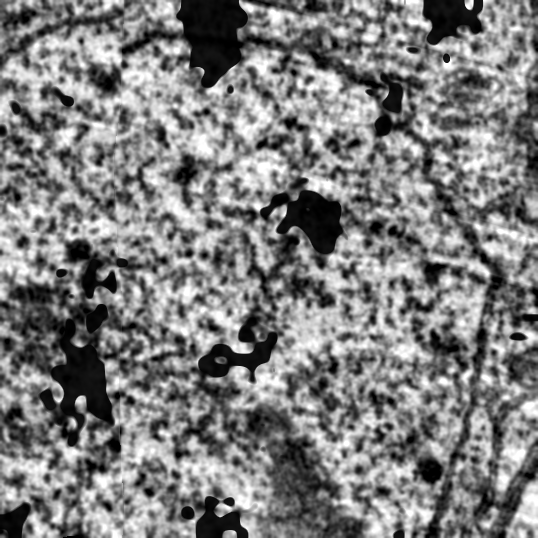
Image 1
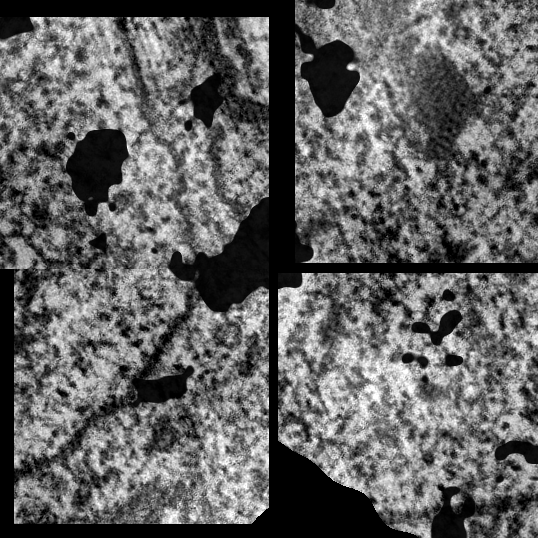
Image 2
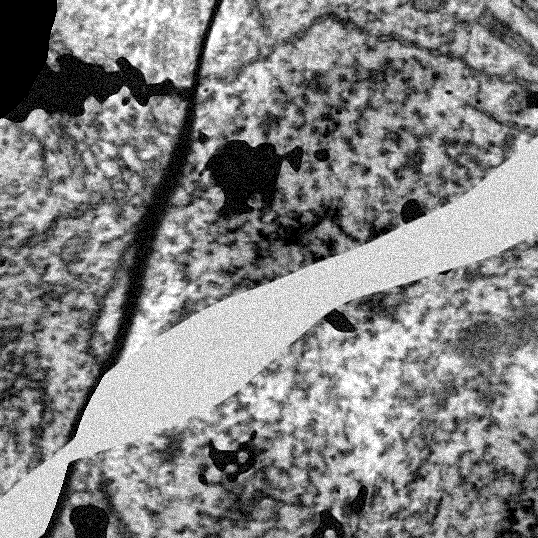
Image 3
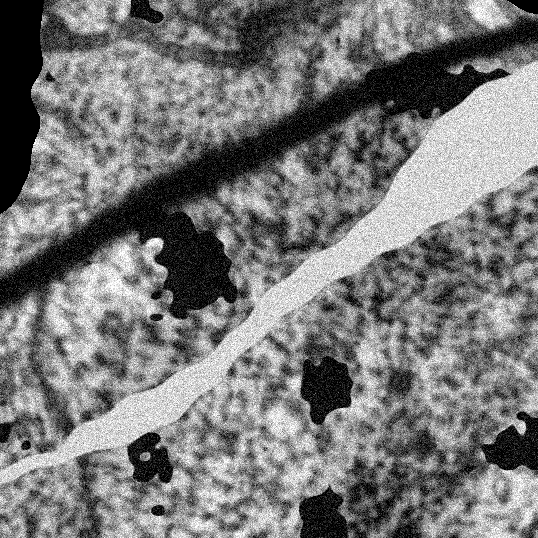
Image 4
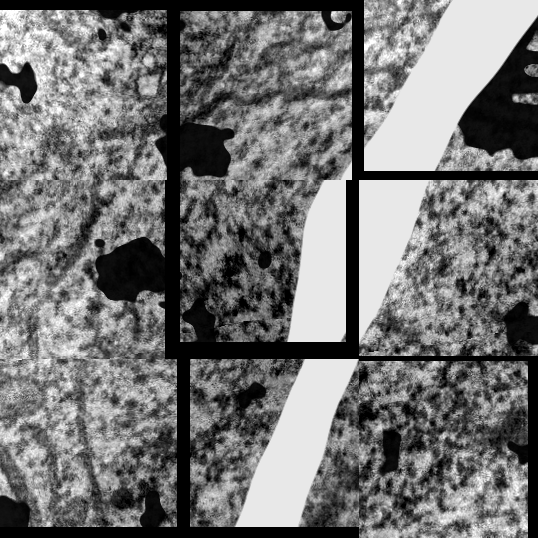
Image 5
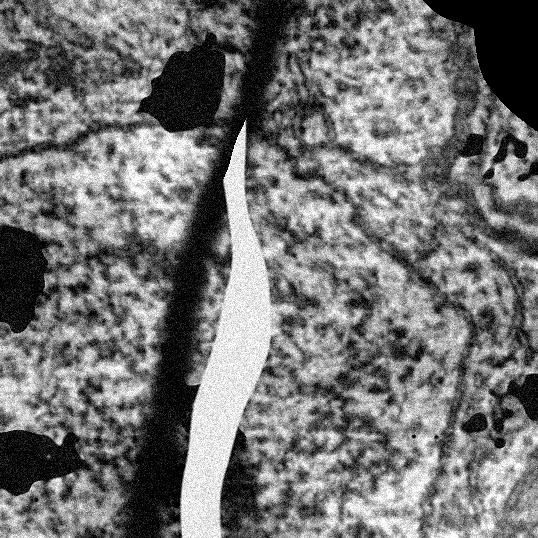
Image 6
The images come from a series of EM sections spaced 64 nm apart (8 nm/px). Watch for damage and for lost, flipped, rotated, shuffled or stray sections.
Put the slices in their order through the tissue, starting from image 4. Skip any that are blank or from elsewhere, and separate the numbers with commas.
4, 5, 1, 3, 6, 2

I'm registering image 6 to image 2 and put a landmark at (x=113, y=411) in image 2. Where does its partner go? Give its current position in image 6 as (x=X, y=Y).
(x=84, y=136)

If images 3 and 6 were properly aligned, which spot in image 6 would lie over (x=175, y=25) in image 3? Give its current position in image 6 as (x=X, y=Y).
(x=406, y=137)

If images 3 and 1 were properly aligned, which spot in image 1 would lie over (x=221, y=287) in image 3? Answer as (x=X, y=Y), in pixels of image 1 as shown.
(x=221, y=198)

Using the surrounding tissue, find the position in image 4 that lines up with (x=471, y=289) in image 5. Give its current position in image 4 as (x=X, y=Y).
(x=272, y=506)

